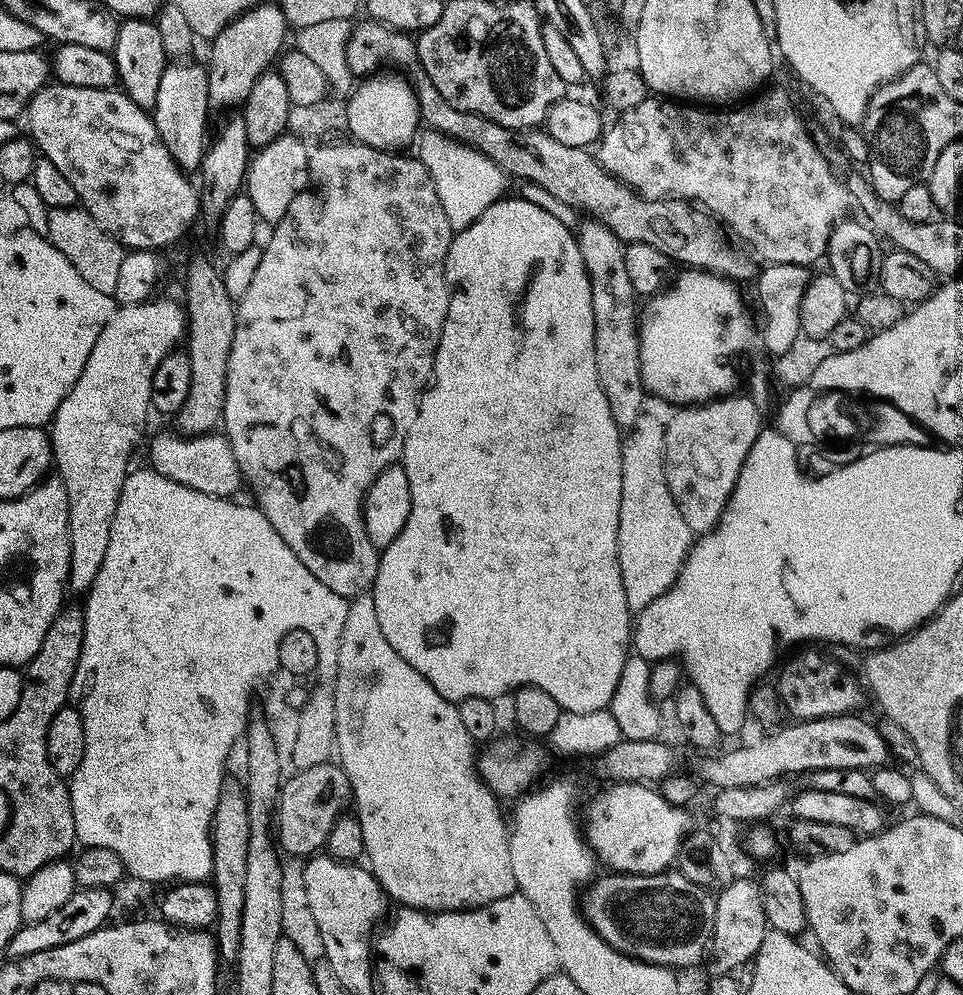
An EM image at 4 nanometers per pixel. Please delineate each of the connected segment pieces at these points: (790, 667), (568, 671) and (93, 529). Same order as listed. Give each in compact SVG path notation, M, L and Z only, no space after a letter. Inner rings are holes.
M804 652L796 656L784 668L778 691L783 707L793 712L797 721L817 720L823 716L842 716L853 711L860 700L860 688L835 664L816 652Z
M501 198L492 203L480 217L466 228L461 228L453 235L448 257L444 260L444 273L448 275L451 285L448 297L448 313L442 326L440 345L436 351L436 367L434 379L430 387L423 393L420 401L420 411L414 418L414 426L410 426L410 434L406 434L402 467L410 482L410 518L406 518L406 526L402 526L402 534L390 542L380 553L380 565L376 571L376 581L372 583L370 595L374 602L374 614L378 614L378 626L382 626L382 634L386 634L386 642L438 690L447 700L459 702L475 696L497 698L515 693L524 687L539 687L554 698L561 710L566 712L602 712L611 705L614 690L618 686L618 678L622 678L622 666L630 655L630 641L634 627L634 613L626 602L626 590L622 586L622 574L618 562L618 522L622 506L622 429L614 422L610 414L610 402L606 402L606 394L602 390L602 382L598 378L596 351L594 350L594 310L592 309L592 294L590 278L582 260L582 250L577 233L569 225L558 222L550 210L542 210L542 206L534 206L534 202L517 198L508 200Z
M156 299L117 307L106 326L102 326L102 334L98 334L98 342L94 342L94 350L90 350L90 358L86 358L86 366L82 366L78 382L74 382L66 398L62 398L50 425L54 468L60 471L57 472L58 479L66 486L68 499L68 537L72 545L67 587L80 594L87 593L92 587L102 566L102 558L106 558L106 546L110 546L110 526L116 519L120 491L130 471L128 459L132 456L132 447L140 440L140 431L150 413L154 370L158 370L162 360L179 345L176 344L179 340L181 343L185 339L188 331L185 305L179 299Z

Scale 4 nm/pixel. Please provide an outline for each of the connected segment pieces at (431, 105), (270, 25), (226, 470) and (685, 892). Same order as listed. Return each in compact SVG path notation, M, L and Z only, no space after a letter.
M371 18L365 21L365 24L357 23L353 27L346 42L346 62L350 62L353 77L367 78L379 73L385 66L405 73L415 70L414 87L416 101L420 104L420 118L431 131L477 148L509 177L517 176L520 182L536 184L542 190L554 194L558 202L566 202L566 206L575 208L577 213L604 224L626 244L653 246L679 265L686 264L685 267L710 272L733 282L750 282L757 277L758 266L755 266L755 259L749 253L746 255L743 249L736 249L724 241L725 233L719 227L708 231L712 218L707 211L687 200L672 197L653 200L644 197L616 176L611 176L593 153L591 156L588 148L565 146L563 142L549 136L547 131L503 128L472 112L463 112L450 106L450 102L442 98L436 81L428 77L424 68L418 67L413 37L408 37L404 32L396 32L400 30L387 23Z
M262 2L216 33L210 42L210 58L206 60L208 105L213 111L243 105L254 82L277 61L286 32L288 25L281 9Z
M179 431L160 432L148 444L148 460L152 471L198 490L198 494L210 494L225 498L235 497L242 485L240 467L234 458L234 450L227 436L223 434L205 434L203 436L185 436Z
M679 870L660 872L656 876L608 874L605 880L596 880L582 896L582 915L608 946L633 960L659 964L662 968L681 970L692 968L710 952L712 927L716 921L716 902L709 889L697 886Z

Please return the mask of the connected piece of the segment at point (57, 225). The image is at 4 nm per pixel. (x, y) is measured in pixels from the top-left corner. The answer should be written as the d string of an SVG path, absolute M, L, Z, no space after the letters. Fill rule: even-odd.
M83 207L53 208L48 214L48 235L50 243L94 286L94 290L115 293L118 286L118 270L122 267L122 258L126 255L125 249L119 240L114 239L109 232L98 226L89 212Z

